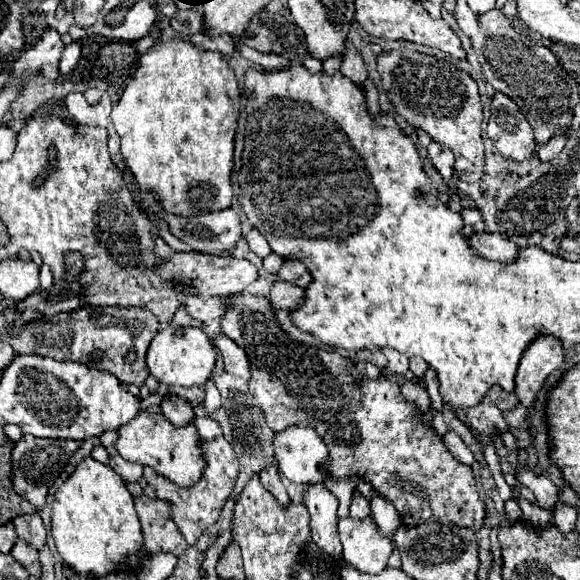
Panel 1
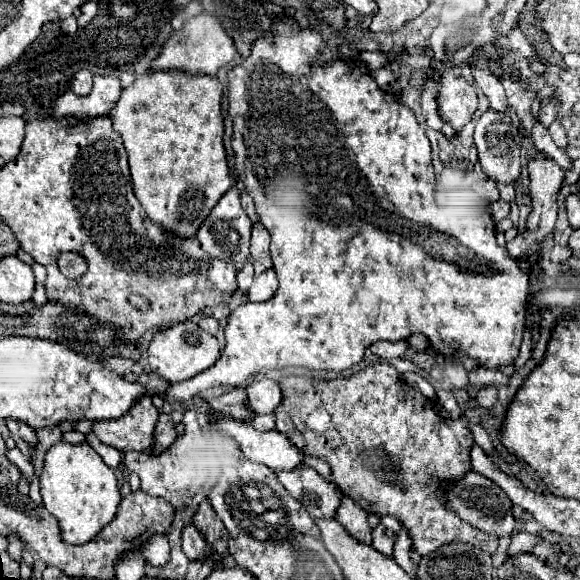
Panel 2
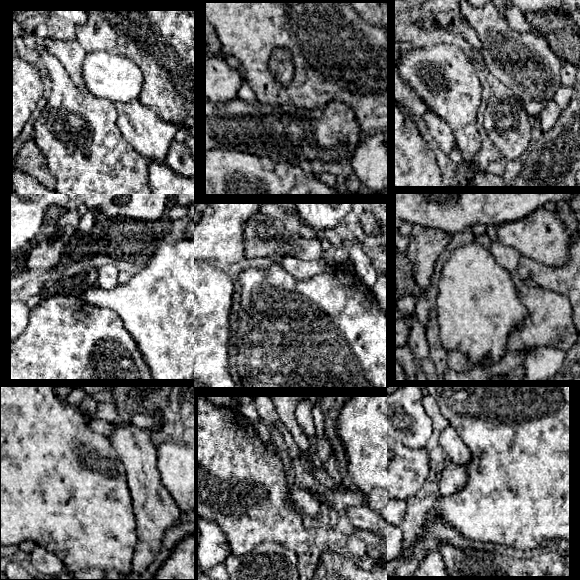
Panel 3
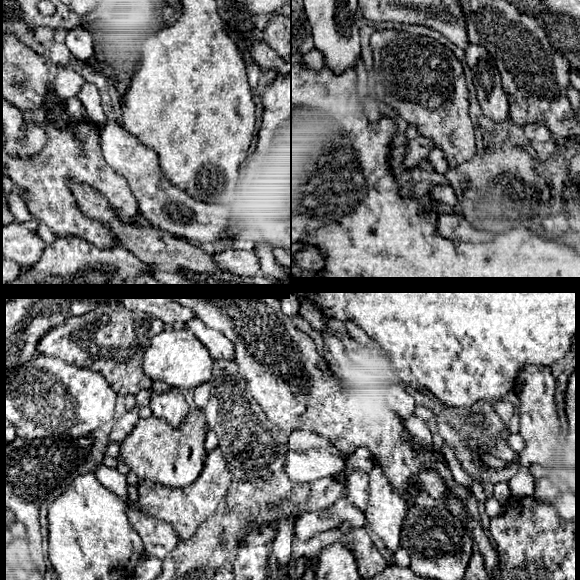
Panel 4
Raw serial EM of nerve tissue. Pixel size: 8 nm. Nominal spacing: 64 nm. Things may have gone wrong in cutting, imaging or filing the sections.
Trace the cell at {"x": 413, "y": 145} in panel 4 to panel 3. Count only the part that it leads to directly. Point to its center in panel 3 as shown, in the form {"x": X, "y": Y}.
{"x": 441, "y": 131}

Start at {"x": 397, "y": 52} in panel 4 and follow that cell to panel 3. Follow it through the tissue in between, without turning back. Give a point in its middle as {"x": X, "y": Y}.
{"x": 444, "y": 76}

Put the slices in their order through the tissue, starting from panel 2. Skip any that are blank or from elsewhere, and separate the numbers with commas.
2, 3, 1, 4

